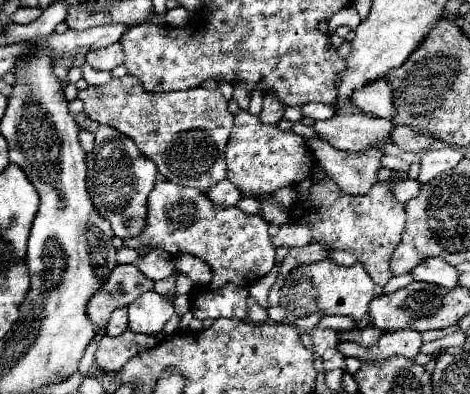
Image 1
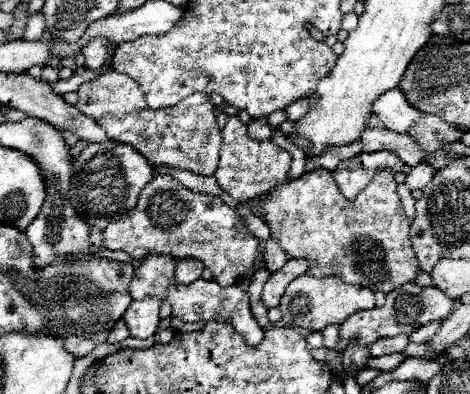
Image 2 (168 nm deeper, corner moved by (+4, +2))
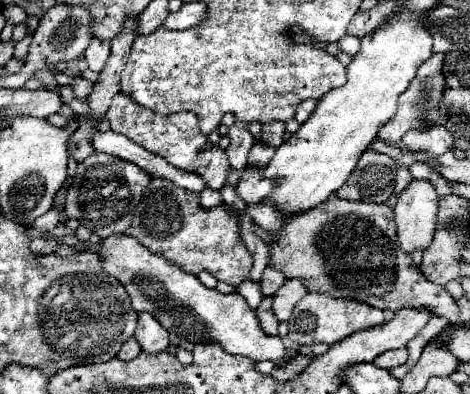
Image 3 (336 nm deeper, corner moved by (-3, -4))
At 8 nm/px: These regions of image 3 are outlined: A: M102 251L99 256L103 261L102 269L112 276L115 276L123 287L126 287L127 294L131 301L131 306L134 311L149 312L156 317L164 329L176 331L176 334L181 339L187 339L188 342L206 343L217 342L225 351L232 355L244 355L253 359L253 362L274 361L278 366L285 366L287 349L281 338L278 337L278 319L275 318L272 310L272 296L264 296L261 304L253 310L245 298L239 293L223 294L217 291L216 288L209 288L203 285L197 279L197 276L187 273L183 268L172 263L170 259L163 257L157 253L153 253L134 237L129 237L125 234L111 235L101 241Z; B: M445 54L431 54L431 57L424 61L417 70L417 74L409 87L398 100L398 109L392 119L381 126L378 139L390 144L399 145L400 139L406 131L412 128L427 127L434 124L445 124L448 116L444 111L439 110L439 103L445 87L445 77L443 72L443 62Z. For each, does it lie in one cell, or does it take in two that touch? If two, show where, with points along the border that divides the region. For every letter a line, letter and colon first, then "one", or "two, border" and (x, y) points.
A: two, border (254, 310), (259, 325), (268, 334), (276, 336)
B: one

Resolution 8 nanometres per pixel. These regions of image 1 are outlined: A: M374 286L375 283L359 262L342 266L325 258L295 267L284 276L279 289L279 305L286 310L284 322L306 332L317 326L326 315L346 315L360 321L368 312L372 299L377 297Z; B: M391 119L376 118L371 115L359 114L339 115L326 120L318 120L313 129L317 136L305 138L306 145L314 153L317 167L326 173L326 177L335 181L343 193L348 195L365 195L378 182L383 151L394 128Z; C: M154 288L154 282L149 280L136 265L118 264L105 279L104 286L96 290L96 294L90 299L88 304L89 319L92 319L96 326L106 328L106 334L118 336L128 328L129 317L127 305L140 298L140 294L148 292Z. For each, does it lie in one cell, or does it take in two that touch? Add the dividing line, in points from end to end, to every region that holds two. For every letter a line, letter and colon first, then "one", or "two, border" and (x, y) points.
A: one
B: two, border (316, 136), (339, 149), (381, 149)
C: two, border (126, 306), (120, 306), (115, 309), (110, 314), (105, 326)

